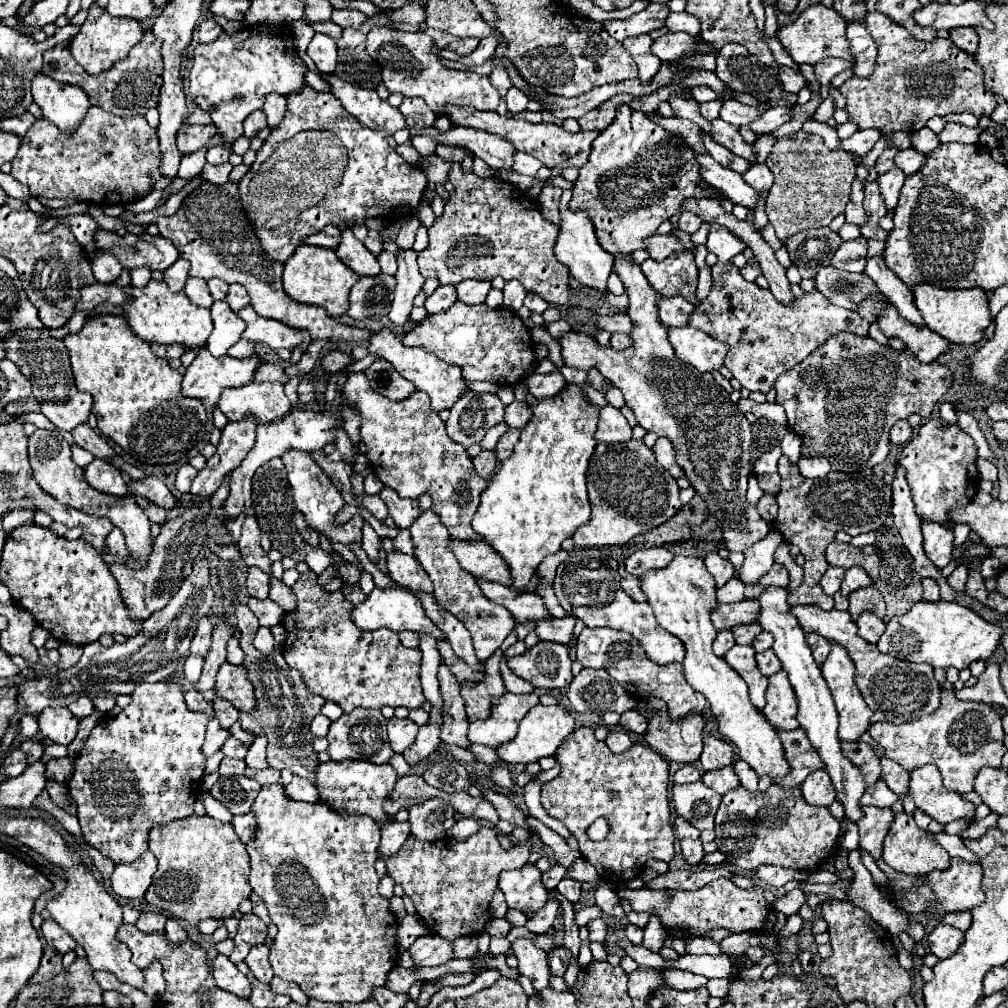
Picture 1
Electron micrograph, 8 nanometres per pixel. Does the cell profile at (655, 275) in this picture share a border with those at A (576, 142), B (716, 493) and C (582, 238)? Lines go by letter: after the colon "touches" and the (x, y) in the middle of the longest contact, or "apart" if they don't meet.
A: apart
B: touches (648, 281)
C: apart

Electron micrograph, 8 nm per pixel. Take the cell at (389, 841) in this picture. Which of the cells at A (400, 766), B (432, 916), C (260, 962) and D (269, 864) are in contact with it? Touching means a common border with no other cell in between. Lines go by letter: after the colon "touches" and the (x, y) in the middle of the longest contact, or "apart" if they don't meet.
A: apart
B: touches (399, 848)
C: apart
D: touches (379, 839)

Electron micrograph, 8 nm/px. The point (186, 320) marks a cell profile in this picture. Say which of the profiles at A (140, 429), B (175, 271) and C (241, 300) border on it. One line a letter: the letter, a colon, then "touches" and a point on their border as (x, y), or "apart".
A: touches (135, 332)
B: touches (170, 289)
C: apart

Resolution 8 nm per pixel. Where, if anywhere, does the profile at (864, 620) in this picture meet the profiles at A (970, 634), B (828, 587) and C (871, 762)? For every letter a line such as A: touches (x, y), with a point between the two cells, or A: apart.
A: touches (881, 633)
B: apart
C: apart

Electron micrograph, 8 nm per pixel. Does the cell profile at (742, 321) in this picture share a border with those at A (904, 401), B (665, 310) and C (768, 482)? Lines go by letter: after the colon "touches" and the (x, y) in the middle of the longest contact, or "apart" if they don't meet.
A: touches (817, 348)
B: touches (691, 314)
C: apart

